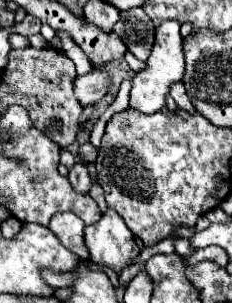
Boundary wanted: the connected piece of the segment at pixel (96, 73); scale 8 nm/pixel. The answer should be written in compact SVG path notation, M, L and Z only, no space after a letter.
M94 68L86 76L76 78L74 96L78 98L78 102L82 106L96 104L100 98L104 98L108 94L110 86L112 86L112 76L106 70Z

